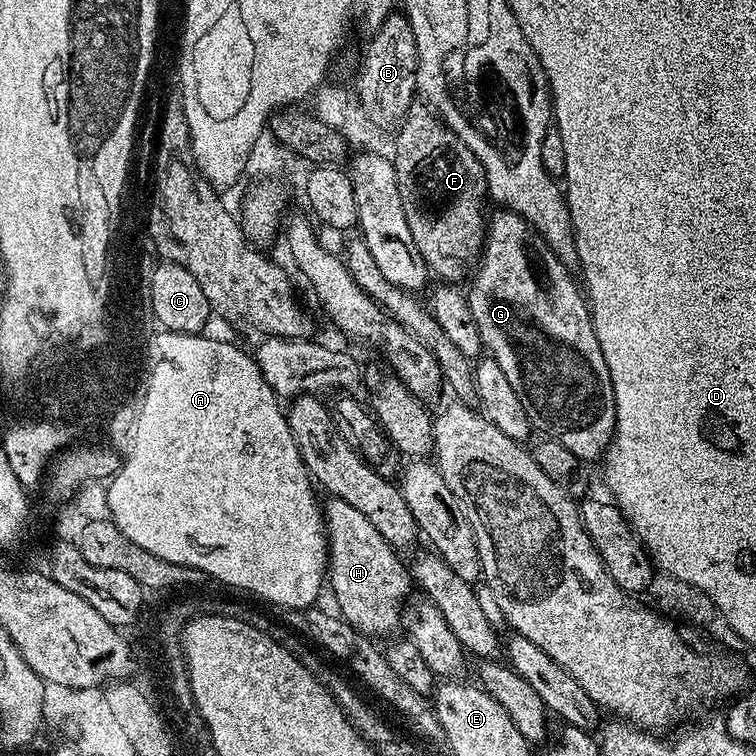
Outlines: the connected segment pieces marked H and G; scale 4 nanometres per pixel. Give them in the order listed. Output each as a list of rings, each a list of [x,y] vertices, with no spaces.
[[[335,498],[323,505],[324,523],[328,534],[328,571],[327,583],[332,584],[332,592],[336,595],[339,615],[346,623],[371,638],[379,638],[387,632],[399,629],[402,624],[402,604],[400,596],[404,596],[414,588],[410,568],[400,561],[401,553],[374,530],[374,525],[354,510],[350,502],[342,502]]]
[[[496,211],[500,212],[493,216],[491,213],[487,221],[482,259],[466,288],[478,334],[482,334],[487,355],[502,366],[510,386],[514,386],[514,394],[522,398],[533,429],[549,440],[562,442],[579,460],[599,461],[616,435],[616,399],[602,346],[598,346],[598,334],[594,334],[590,305],[577,277],[568,273],[569,265],[541,238],[532,223],[516,212]]]

